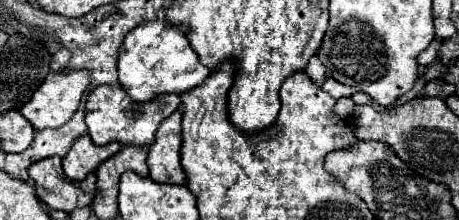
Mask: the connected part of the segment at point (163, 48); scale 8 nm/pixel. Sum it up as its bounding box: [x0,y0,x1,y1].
[118,21,210,101]

